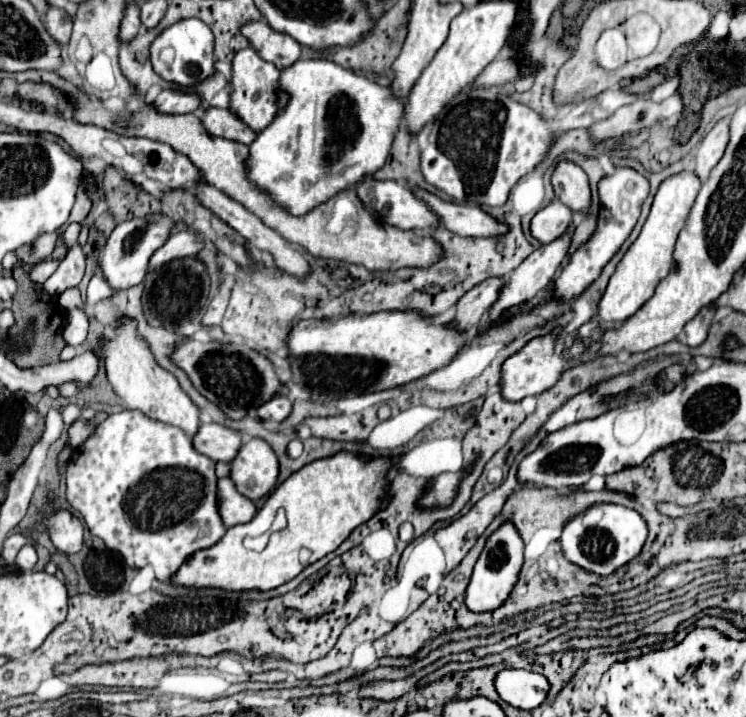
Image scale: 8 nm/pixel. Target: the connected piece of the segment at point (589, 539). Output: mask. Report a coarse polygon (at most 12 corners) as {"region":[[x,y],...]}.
{"region":[[590,505],[566,521],[566,559],[610,575],[642,551],[634,509]]}

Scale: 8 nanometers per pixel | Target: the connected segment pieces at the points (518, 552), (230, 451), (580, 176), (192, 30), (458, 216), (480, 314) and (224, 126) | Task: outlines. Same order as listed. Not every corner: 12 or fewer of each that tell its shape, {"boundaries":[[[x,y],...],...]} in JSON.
{"boundaries":[[[506,521],[486,539],[466,589],[470,611],[508,599],[522,539]],[[202,423],[192,437],[198,453],[230,463],[242,445],[238,431]],[[568,159],[552,171],[556,197],[574,213],[590,209],[586,173]],[[198,19],[150,45],[154,71],[194,87],[214,69],[214,35]],[[412,189],[440,225],[462,237],[494,237],[506,225],[478,205],[458,205]],[[502,277],[470,289],[456,305],[460,331],[478,325],[498,299]],[[218,107],[204,109],[208,133],[244,145],[256,131],[238,115]]]}

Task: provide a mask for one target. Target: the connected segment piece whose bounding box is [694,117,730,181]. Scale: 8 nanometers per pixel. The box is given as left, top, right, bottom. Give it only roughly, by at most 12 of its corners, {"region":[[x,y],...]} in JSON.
{"region":[[728,117],[716,121],[696,151],[704,181],[728,145]]}

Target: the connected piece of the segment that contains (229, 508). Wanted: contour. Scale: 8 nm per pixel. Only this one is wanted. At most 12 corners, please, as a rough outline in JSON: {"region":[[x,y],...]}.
{"region":[[218,479],[218,513],[224,527],[248,523],[256,507],[236,491]]}

